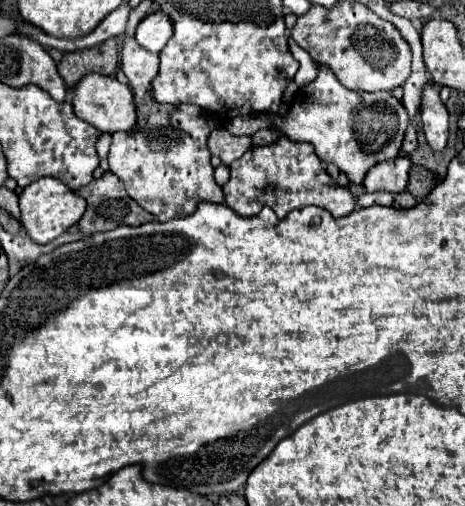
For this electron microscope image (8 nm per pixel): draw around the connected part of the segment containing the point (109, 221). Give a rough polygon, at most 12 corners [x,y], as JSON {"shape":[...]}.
{"shape":[[106,170],[76,190],[82,234],[154,220]]}

